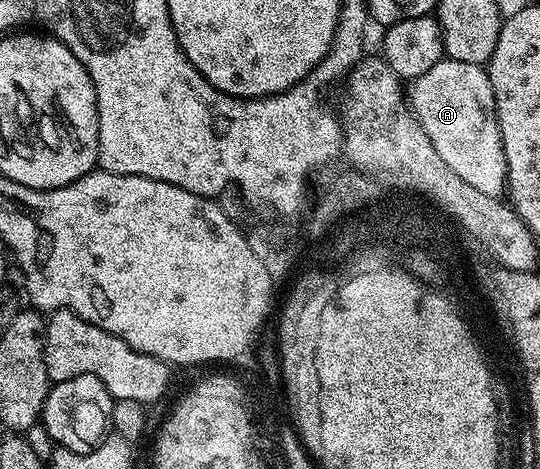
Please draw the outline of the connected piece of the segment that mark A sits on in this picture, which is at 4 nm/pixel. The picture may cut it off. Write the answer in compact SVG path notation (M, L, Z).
M446 57L429 68L423 76L410 81L407 99L412 114L433 141L433 146L441 156L441 160L445 161L445 164L448 164L461 180L472 185L477 192L494 198L502 197L506 191L507 165L504 146L501 144L500 128L496 120L495 93L486 67Z

